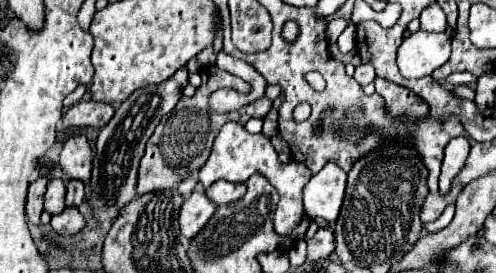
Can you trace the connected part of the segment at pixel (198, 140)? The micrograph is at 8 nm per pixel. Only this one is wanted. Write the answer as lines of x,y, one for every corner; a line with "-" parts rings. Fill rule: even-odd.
209,65
205,69
201,69
201,77
203,85
197,89
197,93
189,99
189,97
181,97
179,103
175,105
175,109
165,115
161,119
161,123
157,125
155,133
151,135
151,139
147,141
147,149
145,155
141,159
141,167
139,167
139,181
137,181
137,195
143,195
147,191
157,191
157,189
171,189
175,187
179,181
191,177
191,173
195,169
199,169
209,153
211,153
211,145
213,139
217,137
219,129
227,123
227,121
237,121
241,125
245,125
251,117
265,117
267,111
271,109
273,101
267,97
261,97
237,111
231,113
215,113
209,109
209,95
221,87
231,87
237,91
249,91
249,85
245,81
241,81
239,77
219,69
217,65

